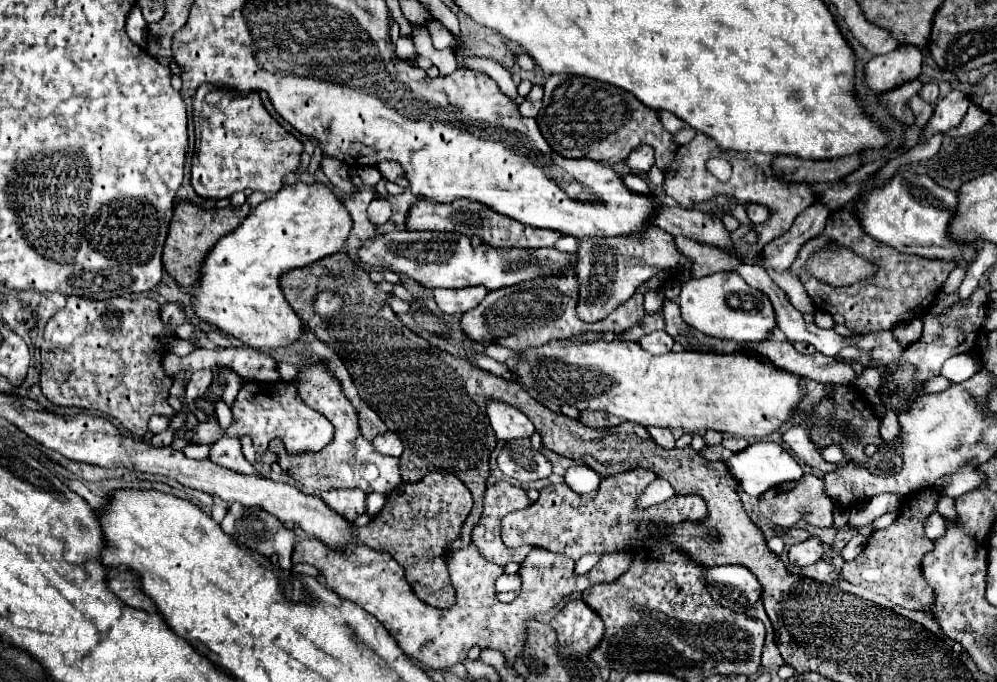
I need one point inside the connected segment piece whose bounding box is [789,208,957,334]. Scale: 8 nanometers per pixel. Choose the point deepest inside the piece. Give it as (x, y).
(904, 288)

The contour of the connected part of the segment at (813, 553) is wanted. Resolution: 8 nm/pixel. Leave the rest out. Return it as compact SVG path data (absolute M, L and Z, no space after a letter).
M809 536L807 540L793 544L789 548L789 562L793 566L811 566L815 564L823 554L823 542L819 536Z

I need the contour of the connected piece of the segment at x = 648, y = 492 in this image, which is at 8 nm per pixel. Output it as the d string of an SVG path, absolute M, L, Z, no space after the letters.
M655 478L655 480L641 492L641 496L639 496L637 502L635 502L635 508L637 508L637 510L647 510L649 506L657 506L657 504L661 504L661 502L673 498L673 496L675 496L675 494L673 494L671 484L665 482L665 480L661 480L661 478Z

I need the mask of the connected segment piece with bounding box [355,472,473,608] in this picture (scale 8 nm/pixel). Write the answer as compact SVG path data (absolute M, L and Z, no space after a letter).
M431 472L417 484L399 484L387 496L385 508L367 526L357 528L355 532L361 544L373 550L389 552L405 568L409 584L425 604L431 604L435 608L447 608L451 604L451 598L447 598L447 548L449 542L453 542L453 538L457 538L457 534L461 532L461 526L467 514L471 512L471 506L473 506L471 492L457 476Z

